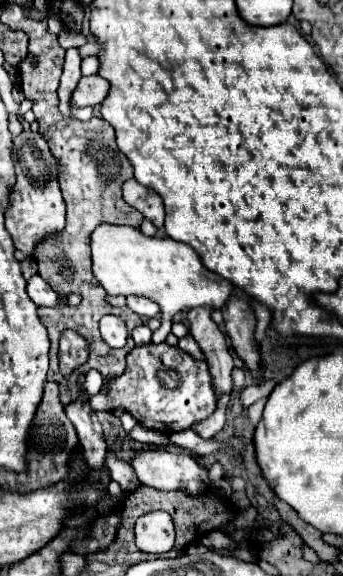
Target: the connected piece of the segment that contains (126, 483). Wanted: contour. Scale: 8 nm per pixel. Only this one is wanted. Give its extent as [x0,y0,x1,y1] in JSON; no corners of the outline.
[106,452,142,492]

